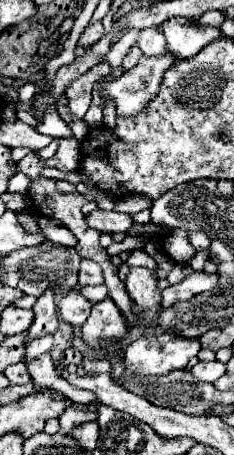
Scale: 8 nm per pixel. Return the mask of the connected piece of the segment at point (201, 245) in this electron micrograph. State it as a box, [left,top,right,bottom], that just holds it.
[188,231,210,251]

